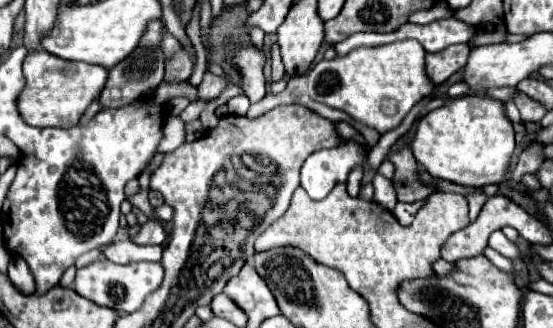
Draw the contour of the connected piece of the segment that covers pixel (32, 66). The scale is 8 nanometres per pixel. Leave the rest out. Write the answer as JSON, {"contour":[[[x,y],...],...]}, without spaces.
{"contour":[[[39,50],[31,52],[23,60],[23,74],[25,74],[25,88],[17,98],[17,110],[21,118],[29,126],[39,128],[69,128],[79,122],[85,108],[99,98],[101,88],[107,80],[107,68],[81,64],[81,62],[65,62],[61,58],[49,56],[49,52]]]}

